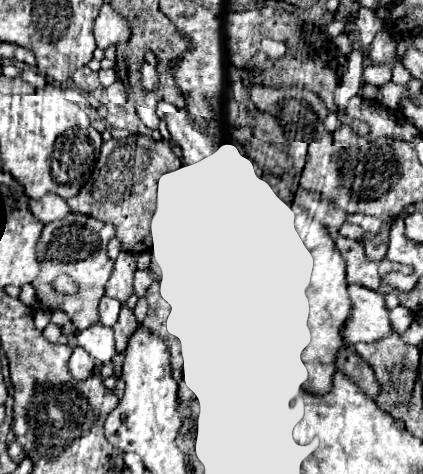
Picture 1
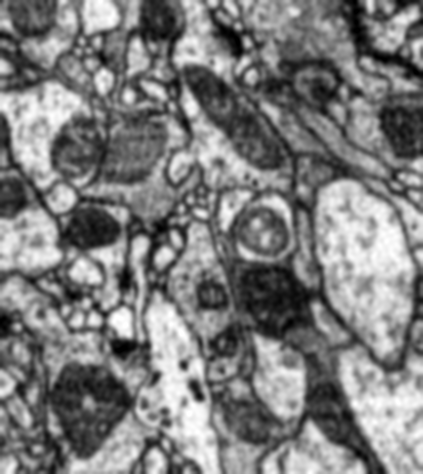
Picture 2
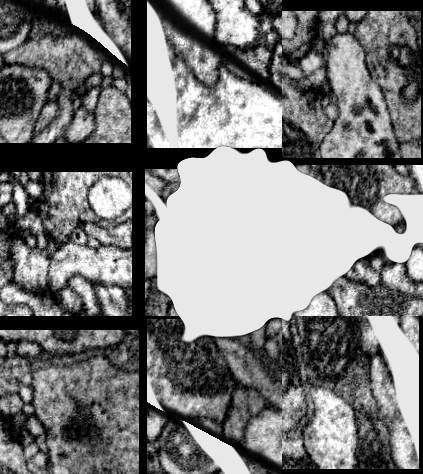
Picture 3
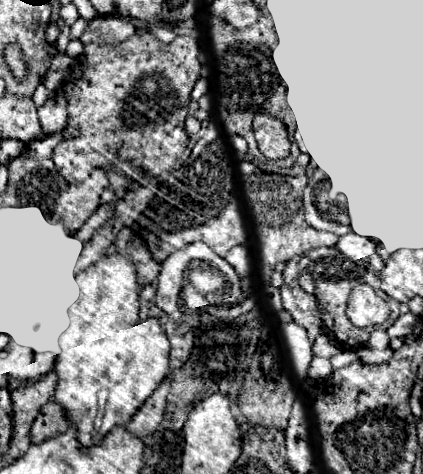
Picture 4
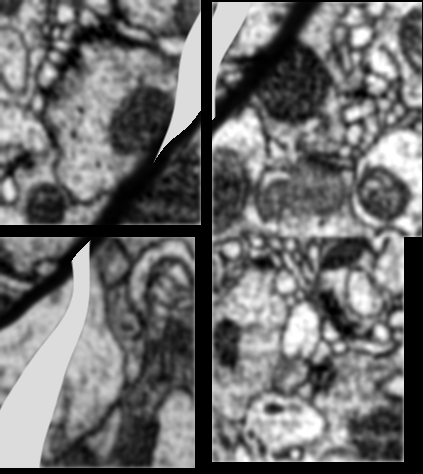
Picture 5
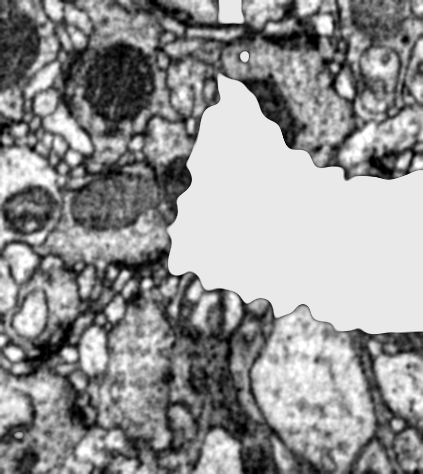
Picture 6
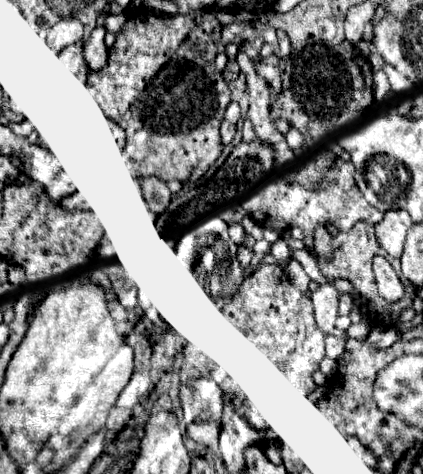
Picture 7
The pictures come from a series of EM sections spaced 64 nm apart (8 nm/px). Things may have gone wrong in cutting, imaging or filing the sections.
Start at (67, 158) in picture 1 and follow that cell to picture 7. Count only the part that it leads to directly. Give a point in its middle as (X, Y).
(409, 164)

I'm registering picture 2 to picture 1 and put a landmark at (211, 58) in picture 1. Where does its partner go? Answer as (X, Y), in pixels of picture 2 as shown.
(191, 33)

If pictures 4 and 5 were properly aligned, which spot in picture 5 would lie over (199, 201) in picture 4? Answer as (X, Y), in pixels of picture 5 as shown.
(196, 198)

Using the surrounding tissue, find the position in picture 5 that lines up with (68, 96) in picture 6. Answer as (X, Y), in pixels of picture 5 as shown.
(359, 78)

